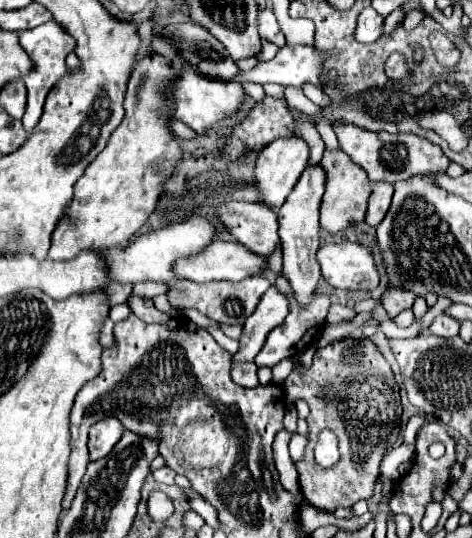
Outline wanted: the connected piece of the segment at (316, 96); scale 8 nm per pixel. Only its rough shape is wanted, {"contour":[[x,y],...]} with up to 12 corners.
{"contour":[[311,84],[303,86],[303,92],[319,108],[327,108],[327,96]]}

